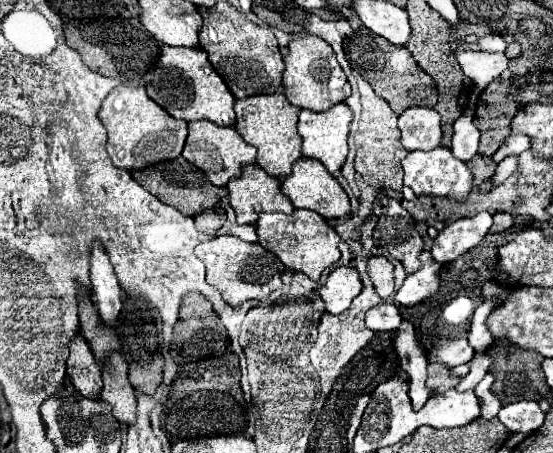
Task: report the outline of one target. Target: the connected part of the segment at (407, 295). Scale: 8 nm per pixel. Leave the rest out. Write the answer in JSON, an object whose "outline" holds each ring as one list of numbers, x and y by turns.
{"outline":[[422,252,420,262,422,262,422,268,414,276,406,276,402,288,394,294,396,304,400,304,400,306,416,306,424,298,432,296,438,290,440,264,432,260,430,252]]}

